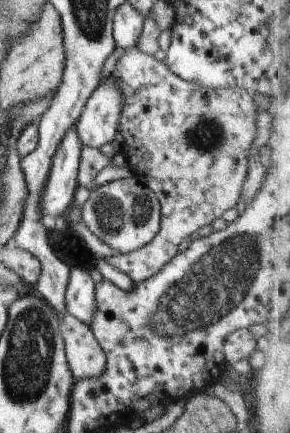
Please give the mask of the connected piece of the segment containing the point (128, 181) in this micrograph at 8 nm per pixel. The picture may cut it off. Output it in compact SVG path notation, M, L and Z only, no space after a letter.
M130 176L110 182L90 190L89 197L80 210L85 227L111 249L126 254L142 248L154 237L160 227L160 205L153 192Z

